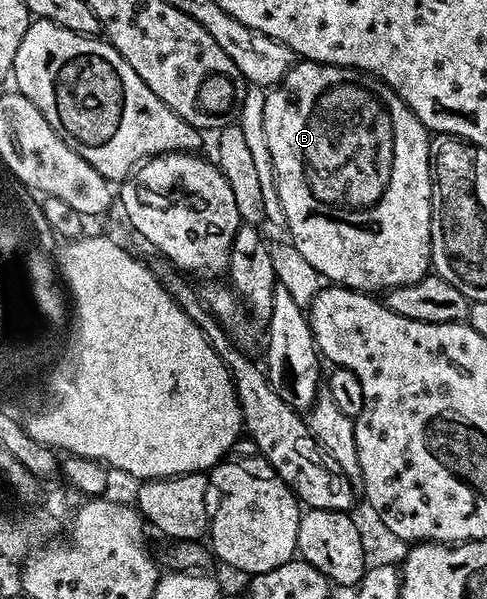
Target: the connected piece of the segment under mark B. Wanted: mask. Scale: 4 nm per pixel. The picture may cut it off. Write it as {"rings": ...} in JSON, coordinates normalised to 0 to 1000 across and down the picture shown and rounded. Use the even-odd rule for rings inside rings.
{"rings":[[[606,104],[604,114],[571,137],[571,144],[552,147],[544,159],[546,167],[538,172],[538,225],[546,230],[546,252],[554,257],[556,275],[563,277],[563,312],[571,317],[571,339],[579,344],[579,359],[587,364],[589,382],[595,384],[595,392],[591,392],[593,404],[602,406],[604,414],[632,434],[632,442],[641,442],[641,449],[649,449],[655,461],[680,474],[698,479],[721,479],[725,486],[747,486],[754,489],[791,489],[805,479],[846,476],[871,464],[887,446],[883,436],[883,235],[887,225],[854,195],[854,189],[846,189],[846,182],[838,182],[838,175],[830,167],[795,139],[786,139],[782,132],[770,132],[754,125],[749,119],[731,117],[729,112],[692,112],[680,105]]]}

